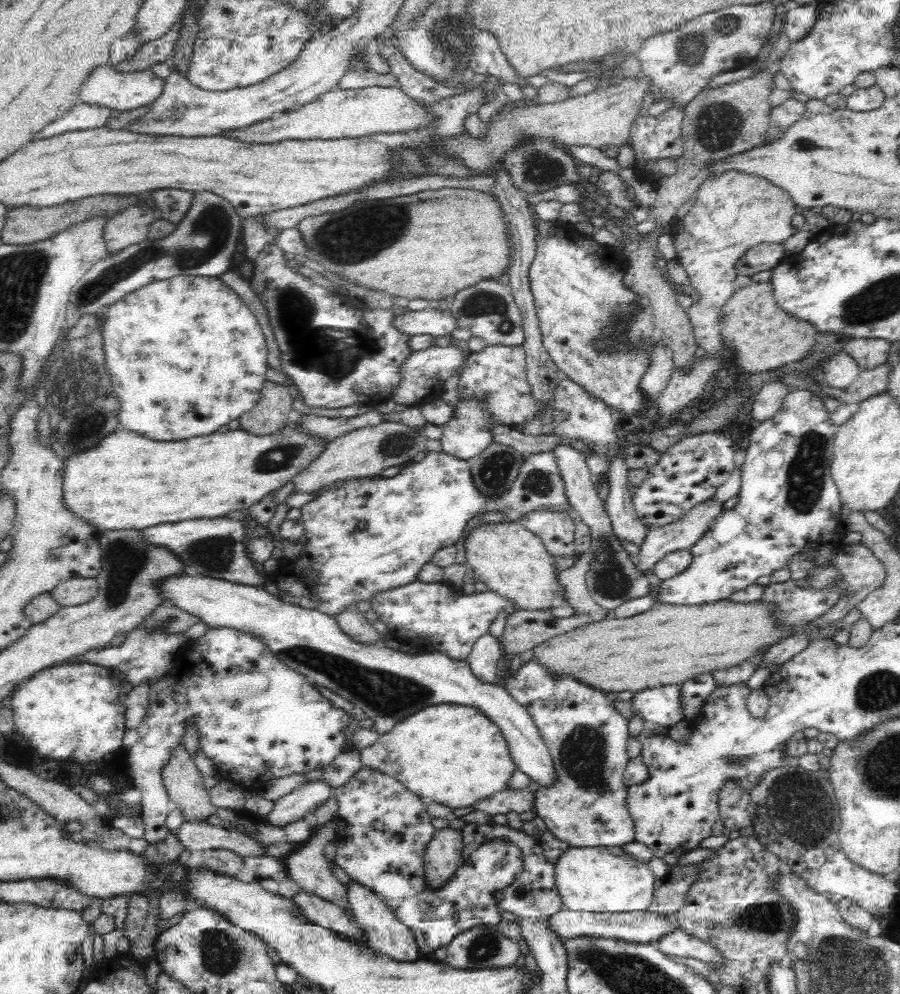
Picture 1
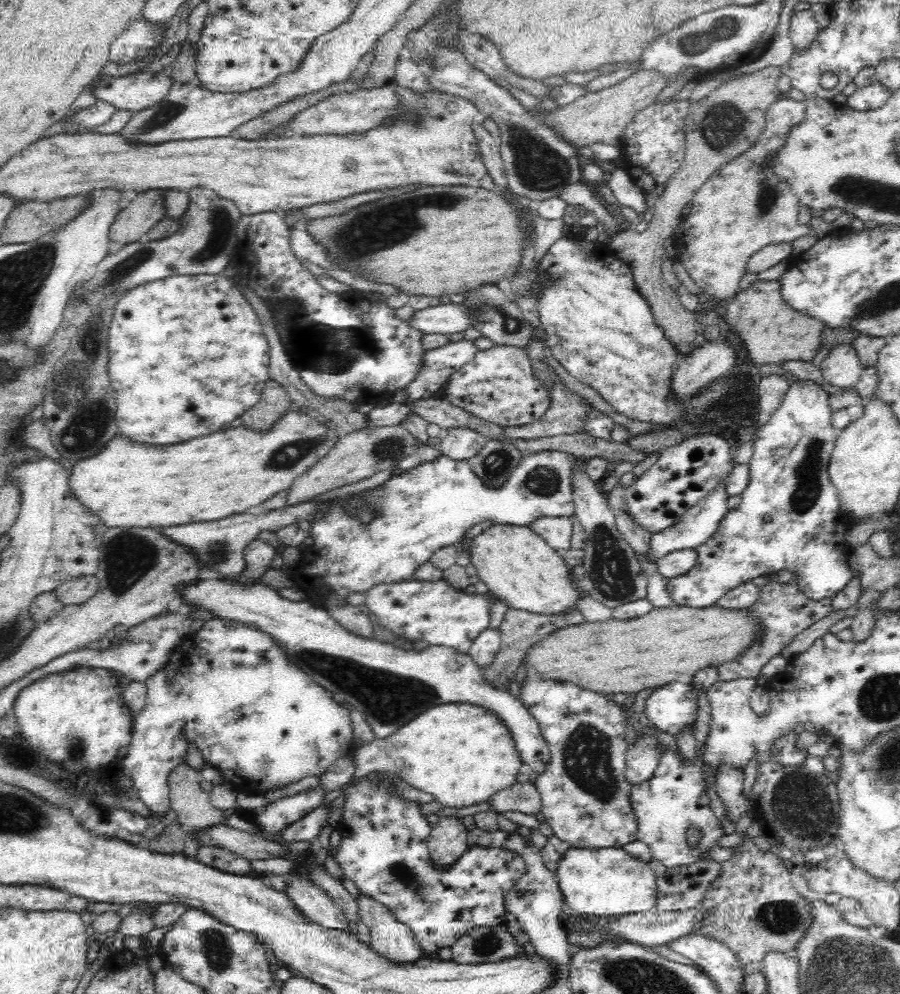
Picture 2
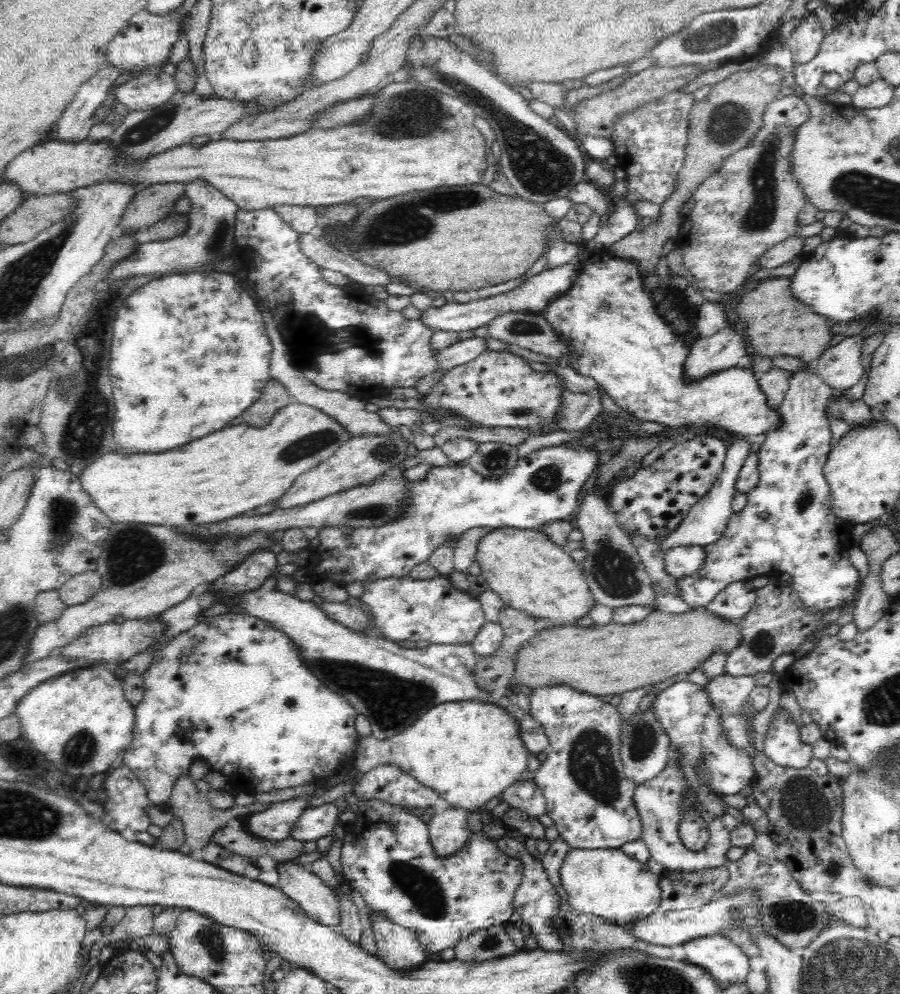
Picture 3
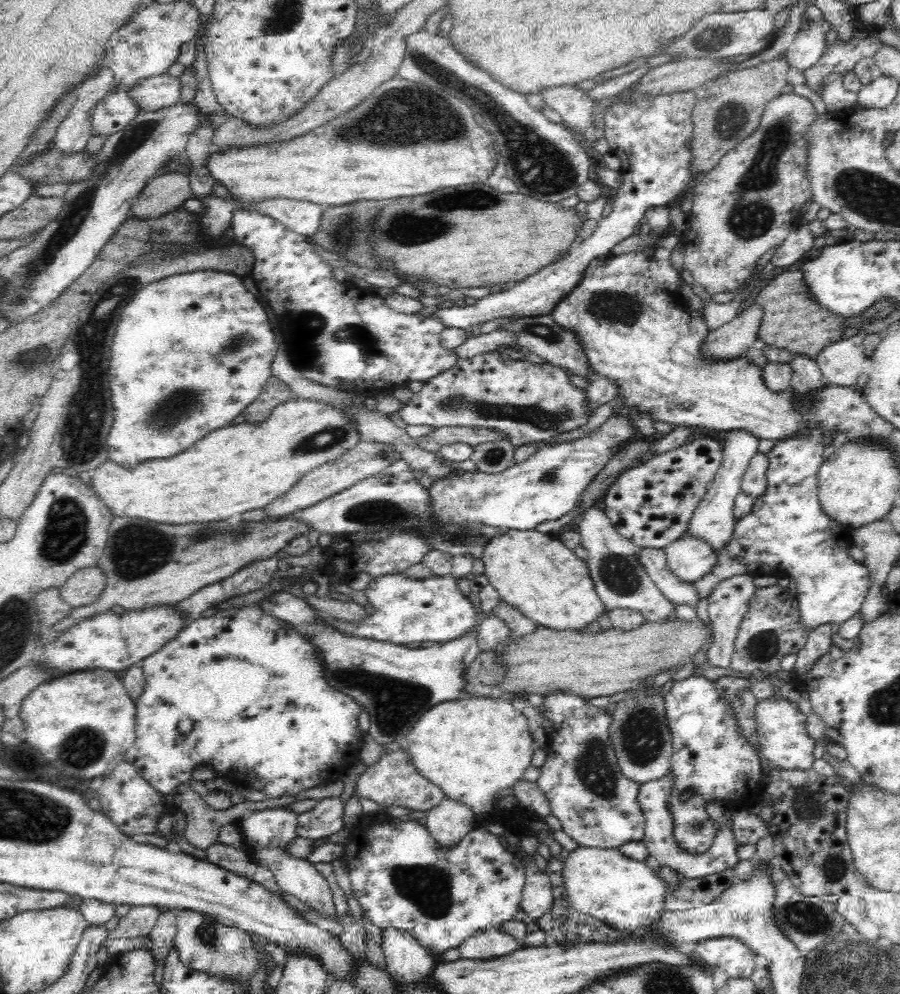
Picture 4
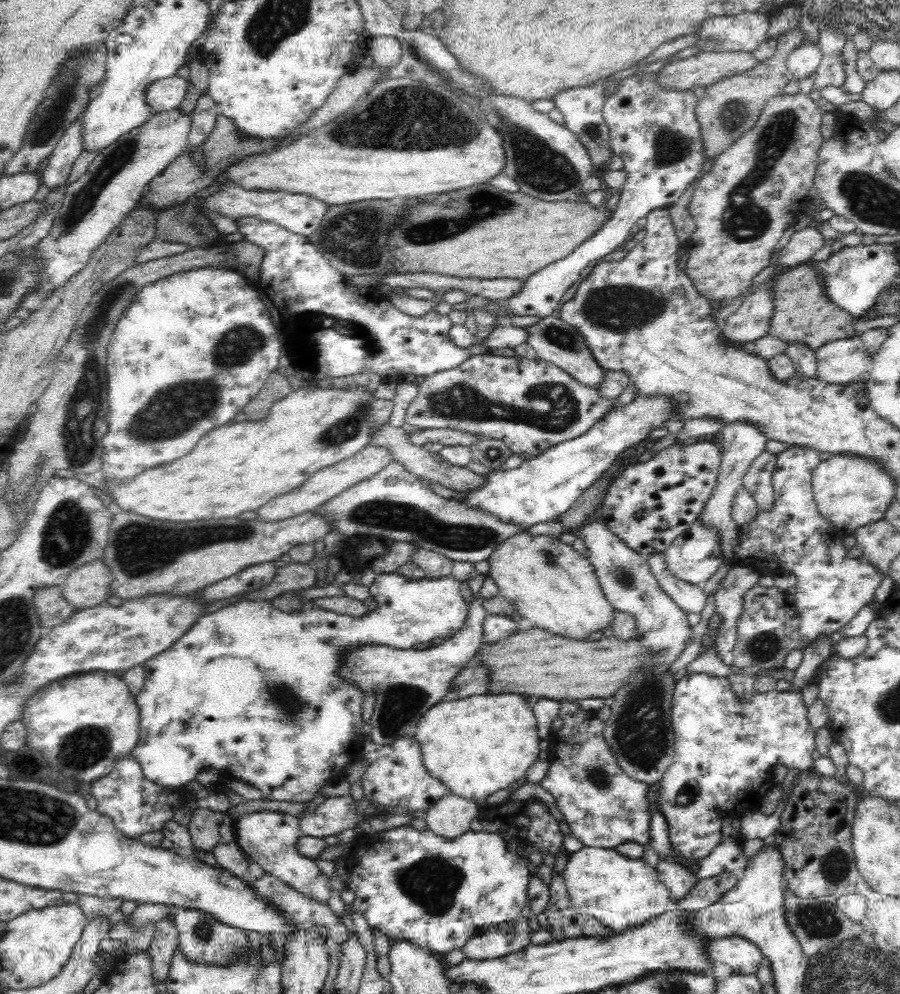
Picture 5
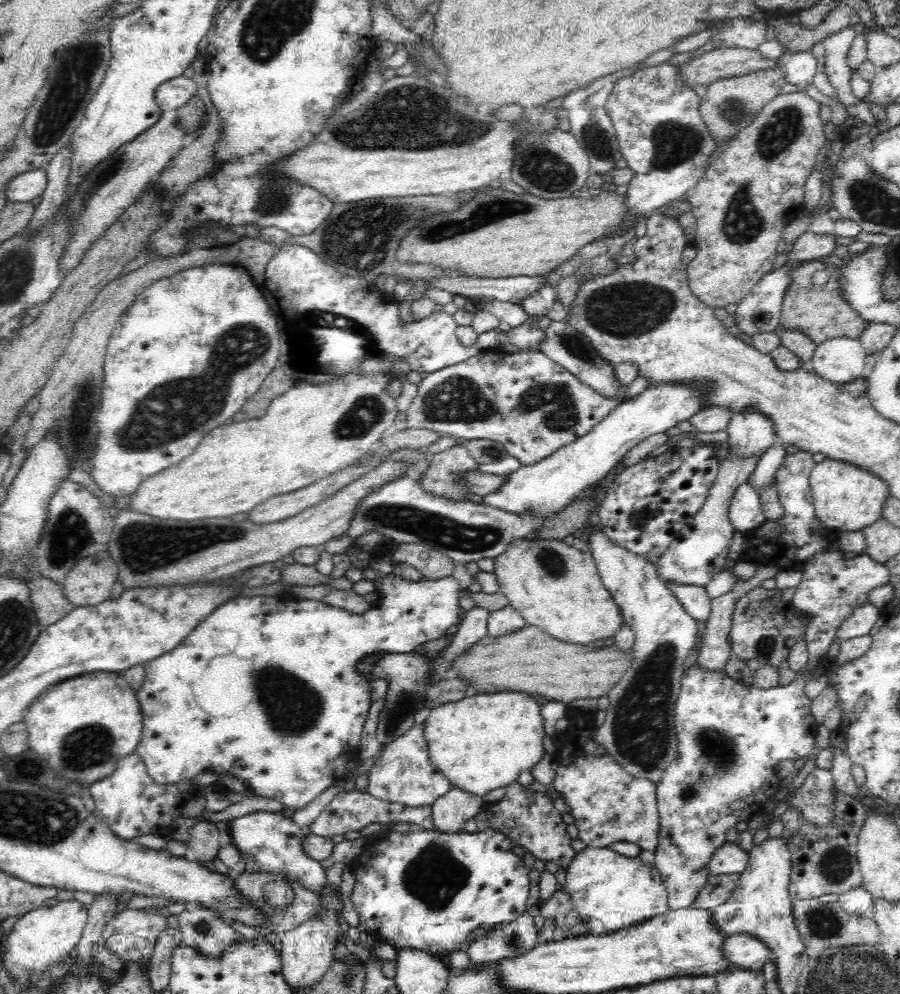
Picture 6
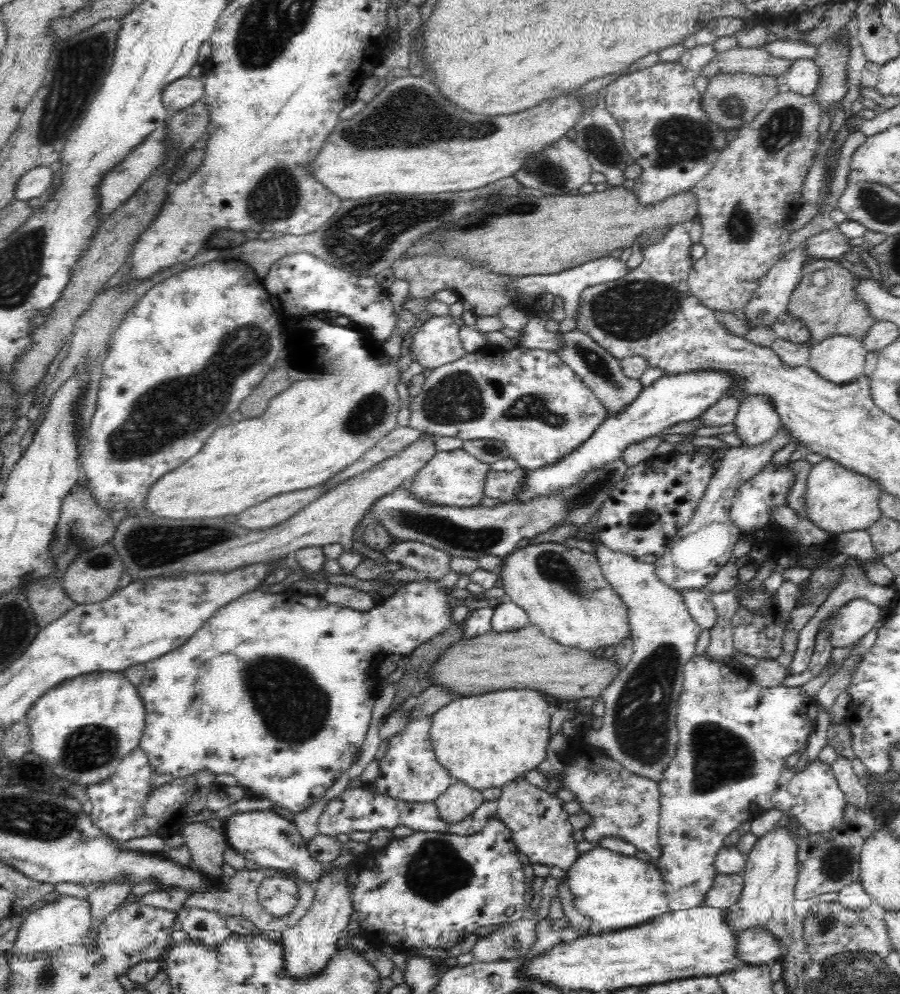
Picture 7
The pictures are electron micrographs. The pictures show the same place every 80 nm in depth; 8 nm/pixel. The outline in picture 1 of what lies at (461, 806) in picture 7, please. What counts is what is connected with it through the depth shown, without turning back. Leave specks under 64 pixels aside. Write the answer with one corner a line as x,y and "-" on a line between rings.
449,827
435,831
426,847
423,865
426,891
440,890
463,865
460,831

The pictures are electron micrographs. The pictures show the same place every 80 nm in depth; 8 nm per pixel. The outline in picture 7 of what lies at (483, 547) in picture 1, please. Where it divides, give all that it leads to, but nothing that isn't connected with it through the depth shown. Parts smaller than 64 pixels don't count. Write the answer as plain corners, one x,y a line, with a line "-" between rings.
542,542
516,548
502,560
498,574
502,579
505,595
526,612
530,623
537,625
540,631
558,644
592,652
596,646
612,646
630,634
626,605
605,580
593,552
587,554
576,548
568,548
564,543

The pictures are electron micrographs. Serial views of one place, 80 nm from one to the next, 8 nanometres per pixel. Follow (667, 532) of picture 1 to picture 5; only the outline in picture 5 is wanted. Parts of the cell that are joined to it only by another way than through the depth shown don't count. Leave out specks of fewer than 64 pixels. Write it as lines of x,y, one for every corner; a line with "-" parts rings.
735,423
723,426
721,428
721,466
716,478
716,484
708,496
708,500
704,502
702,506
701,514
696,522
700,522
701,526
705,528
711,528
717,532
719,537
720,551
723,553
724,562
716,570
716,574
713,574
711,578
703,585
703,592
706,597
713,594
719,587
720,582
724,579
730,569
729,560
733,558
733,543
737,541
739,534
739,527
734,523
732,519
732,505
735,494
738,489
743,486
743,476
746,474
748,468
750,468
751,462
764,452
764,444
767,440
762,431
758,431
754,425
750,423

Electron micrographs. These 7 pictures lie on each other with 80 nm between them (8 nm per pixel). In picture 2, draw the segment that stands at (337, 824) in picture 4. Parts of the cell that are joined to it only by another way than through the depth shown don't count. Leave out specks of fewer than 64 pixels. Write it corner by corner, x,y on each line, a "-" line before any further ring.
318,807
310,814
304,815
296,822
290,823
290,826
280,830
278,836
286,842
302,842
309,840
315,844
322,826
327,824
328,811
324,807

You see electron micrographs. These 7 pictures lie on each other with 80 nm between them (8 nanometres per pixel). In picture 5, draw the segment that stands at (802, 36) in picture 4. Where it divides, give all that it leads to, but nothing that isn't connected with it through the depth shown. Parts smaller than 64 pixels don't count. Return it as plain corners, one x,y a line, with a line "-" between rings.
804,40
798,48
787,57
787,66
790,75
795,81
800,78
815,75
815,71
821,64
822,50
819,43
814,44
808,40

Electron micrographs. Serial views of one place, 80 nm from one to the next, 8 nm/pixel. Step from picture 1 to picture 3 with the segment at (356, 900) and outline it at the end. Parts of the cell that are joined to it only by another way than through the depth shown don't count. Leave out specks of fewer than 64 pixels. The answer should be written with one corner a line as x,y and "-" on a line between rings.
371,910
368,918
376,952
386,966
394,970
414,970
426,962
427,952
411,930

